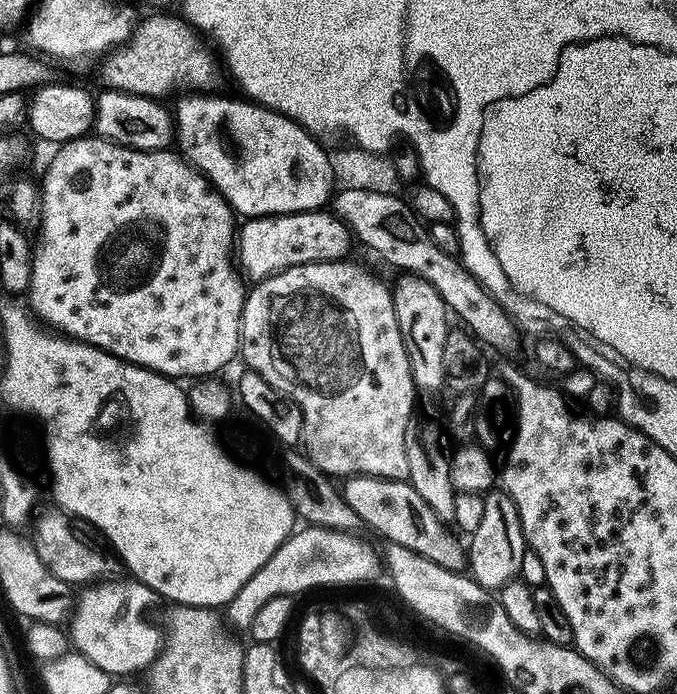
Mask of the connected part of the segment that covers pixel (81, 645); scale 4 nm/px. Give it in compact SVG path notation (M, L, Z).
M135 578L128 580L108 580L101 579L93 582L83 589L80 597L75 597L74 607L70 613L70 623L67 625L66 632L70 637L70 644L81 656L85 656L98 670L107 672L112 678L128 678L131 672L143 673L156 661L156 655L162 647L161 629L156 629L150 621L144 620L144 615L148 612L148 607L158 600L158 597L151 588L140 583Z

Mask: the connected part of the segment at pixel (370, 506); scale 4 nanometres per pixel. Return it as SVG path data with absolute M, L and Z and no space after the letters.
M349 476L343 481L343 484L343 498L351 510L354 510L355 514L362 518L365 529L373 528L385 541L392 541L408 550L416 551L437 563L438 566L448 568L450 571L460 572L465 567L465 545L463 543L460 545L456 541L457 533L445 521L440 520L438 514L434 514L434 510L430 510L430 506L426 506L426 502L422 502L418 490L414 490L414 486L410 486L407 480L381 480L378 476Z

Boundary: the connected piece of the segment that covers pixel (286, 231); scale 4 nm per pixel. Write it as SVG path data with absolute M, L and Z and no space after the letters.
M324 208L290 215L251 217L243 221L237 231L236 260L241 271L255 282L294 265L343 261L352 244L354 237L348 225Z

